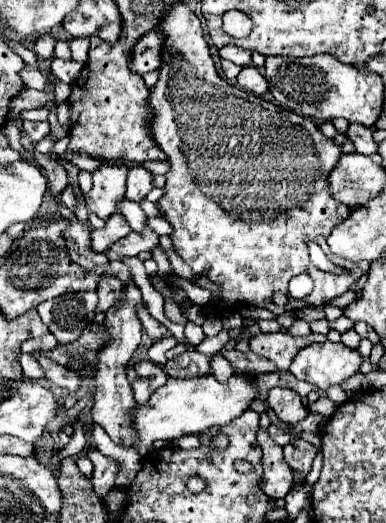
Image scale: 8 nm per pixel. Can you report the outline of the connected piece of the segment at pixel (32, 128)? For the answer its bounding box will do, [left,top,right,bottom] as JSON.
[23,120,49,142]

